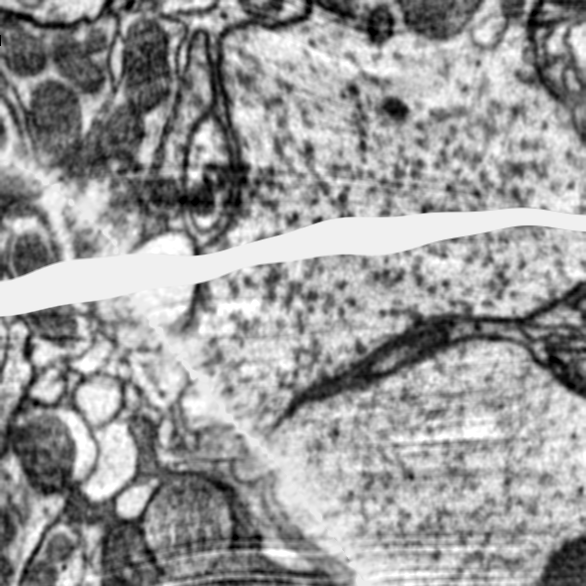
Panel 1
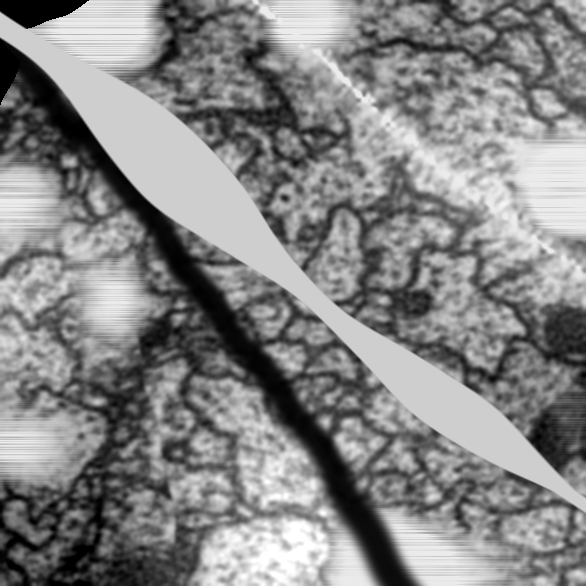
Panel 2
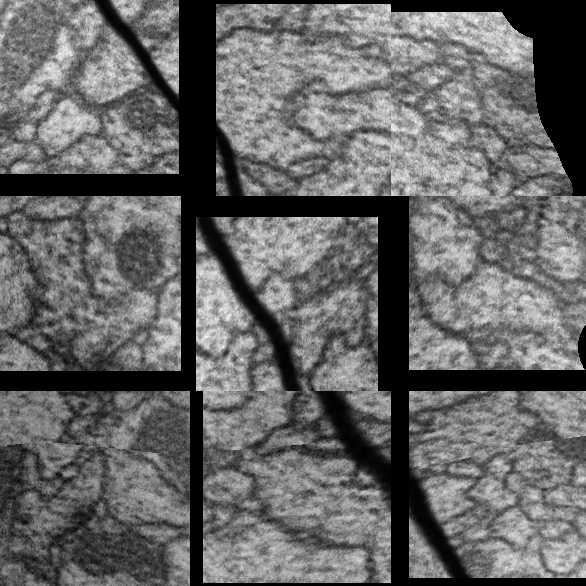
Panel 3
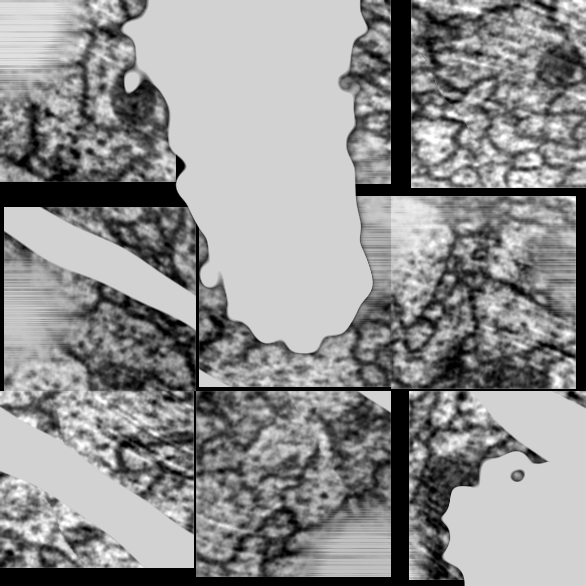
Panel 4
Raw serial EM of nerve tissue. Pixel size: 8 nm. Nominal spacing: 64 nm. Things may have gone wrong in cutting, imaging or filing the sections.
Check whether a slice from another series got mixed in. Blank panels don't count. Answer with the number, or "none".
1

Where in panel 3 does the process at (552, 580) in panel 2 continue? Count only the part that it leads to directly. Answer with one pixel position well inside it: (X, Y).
(561, 556)

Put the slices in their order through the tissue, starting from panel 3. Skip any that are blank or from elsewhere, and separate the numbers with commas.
3, 4, 2

